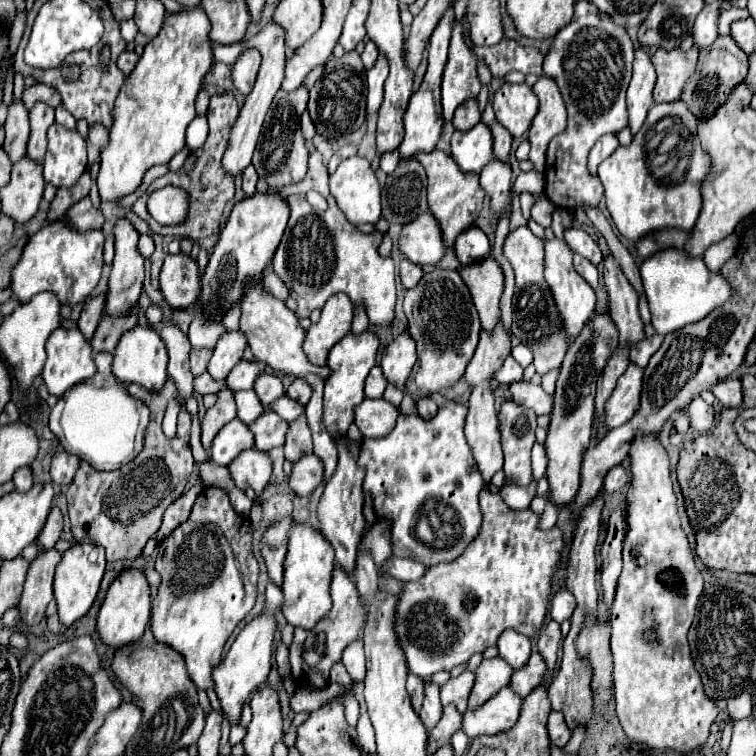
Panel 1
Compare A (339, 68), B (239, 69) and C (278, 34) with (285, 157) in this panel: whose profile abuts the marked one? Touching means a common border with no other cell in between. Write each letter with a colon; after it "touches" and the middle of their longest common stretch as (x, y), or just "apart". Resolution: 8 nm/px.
A: touches (307, 100)
B: apart
C: touches (262, 125)

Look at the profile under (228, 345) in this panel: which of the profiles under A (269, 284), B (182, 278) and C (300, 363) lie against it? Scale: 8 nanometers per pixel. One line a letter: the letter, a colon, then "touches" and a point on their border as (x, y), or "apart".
A: apart
B: apart
C: touches (244, 333)

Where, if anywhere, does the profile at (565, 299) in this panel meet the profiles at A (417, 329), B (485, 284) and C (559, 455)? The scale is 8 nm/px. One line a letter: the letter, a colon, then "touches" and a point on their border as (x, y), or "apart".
A: apart
B: apart
C: touches (583, 325)

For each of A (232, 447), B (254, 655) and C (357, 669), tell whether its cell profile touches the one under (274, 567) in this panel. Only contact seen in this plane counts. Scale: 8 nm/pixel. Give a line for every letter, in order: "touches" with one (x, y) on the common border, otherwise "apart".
A: apart
B: touches (275, 585)
C: apart

